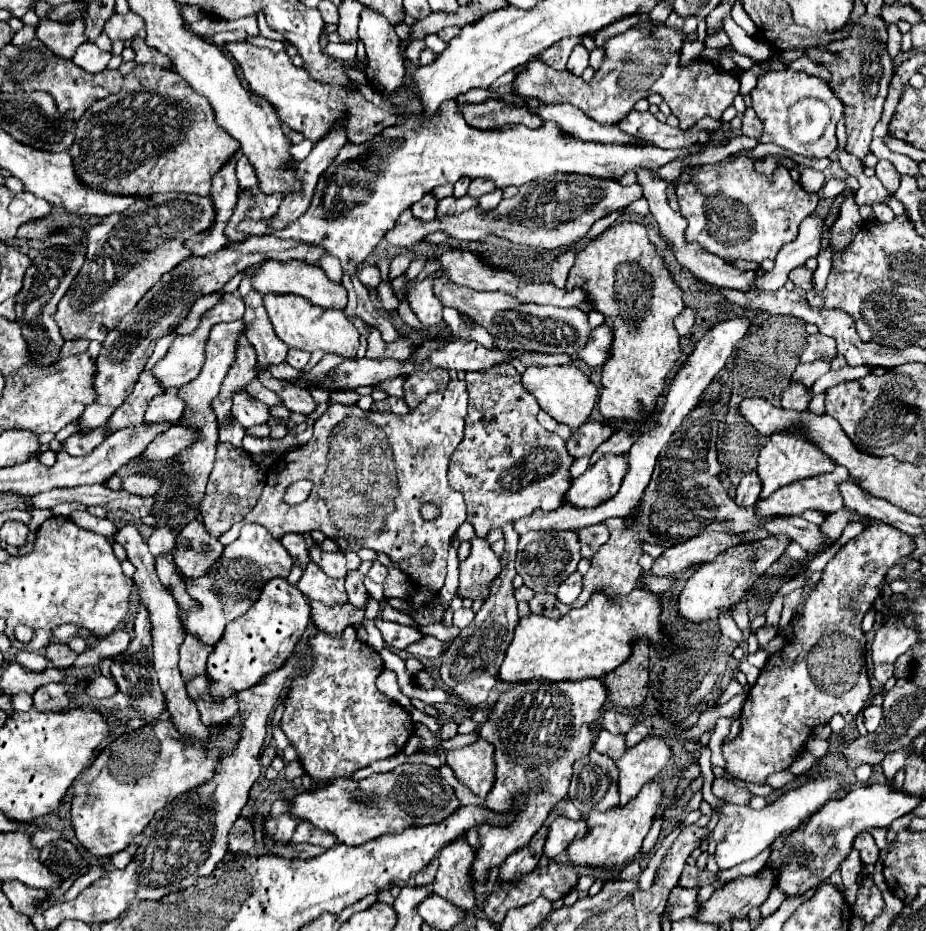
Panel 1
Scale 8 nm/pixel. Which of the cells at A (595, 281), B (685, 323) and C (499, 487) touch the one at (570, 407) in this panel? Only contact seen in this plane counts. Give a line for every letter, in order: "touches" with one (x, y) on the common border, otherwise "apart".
A: touches (598, 393)
B: apart
C: touches (529, 392)

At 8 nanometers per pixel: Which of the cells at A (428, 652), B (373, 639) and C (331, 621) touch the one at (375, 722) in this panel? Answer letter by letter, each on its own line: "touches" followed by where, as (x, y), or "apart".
A: apart
B: touches (372, 647)
C: touches (337, 634)

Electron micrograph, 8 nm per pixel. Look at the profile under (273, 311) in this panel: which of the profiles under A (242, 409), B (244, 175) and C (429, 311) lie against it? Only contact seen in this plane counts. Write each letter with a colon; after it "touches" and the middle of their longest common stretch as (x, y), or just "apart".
A: apart
B: apart
C: apart

